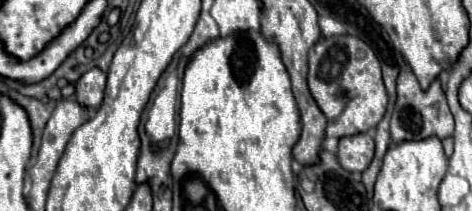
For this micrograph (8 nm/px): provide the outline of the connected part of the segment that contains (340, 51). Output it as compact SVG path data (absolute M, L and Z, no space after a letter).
M331 36L321 38L309 50L309 90L317 106L327 118L327 136L343 138L359 132L367 132L377 126L387 108L387 92L381 78L381 66L361 38L355 36Z

